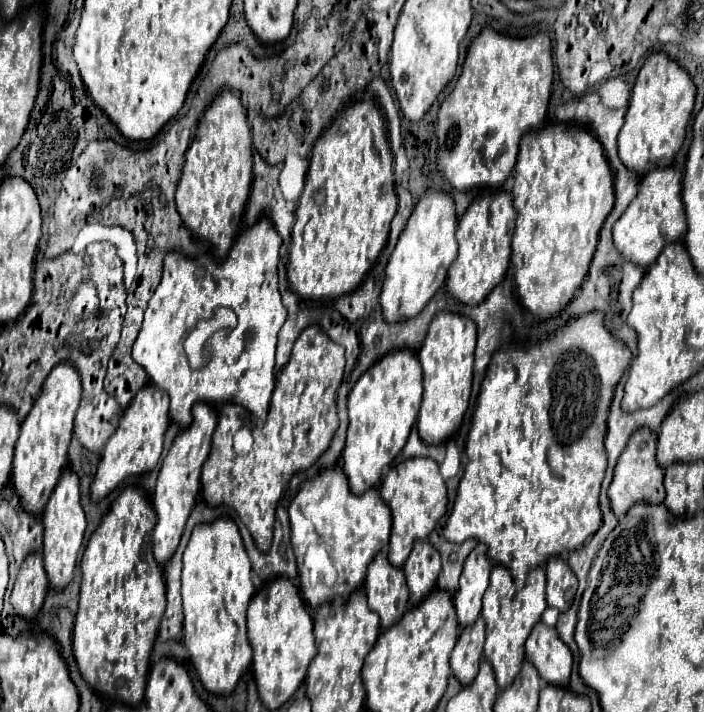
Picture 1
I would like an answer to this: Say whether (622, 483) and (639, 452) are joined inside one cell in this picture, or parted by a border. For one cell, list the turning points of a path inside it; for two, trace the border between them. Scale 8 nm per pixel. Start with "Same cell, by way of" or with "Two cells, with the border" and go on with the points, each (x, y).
Same cell, by way of (627, 466)

